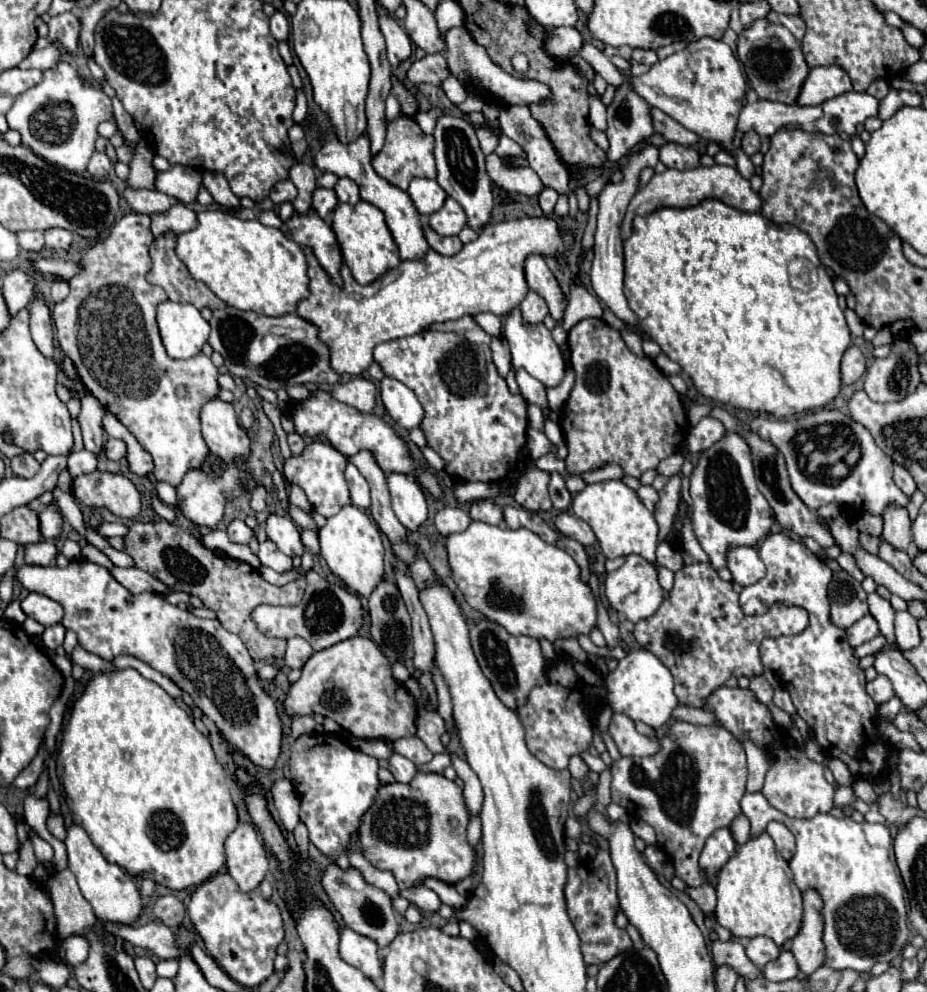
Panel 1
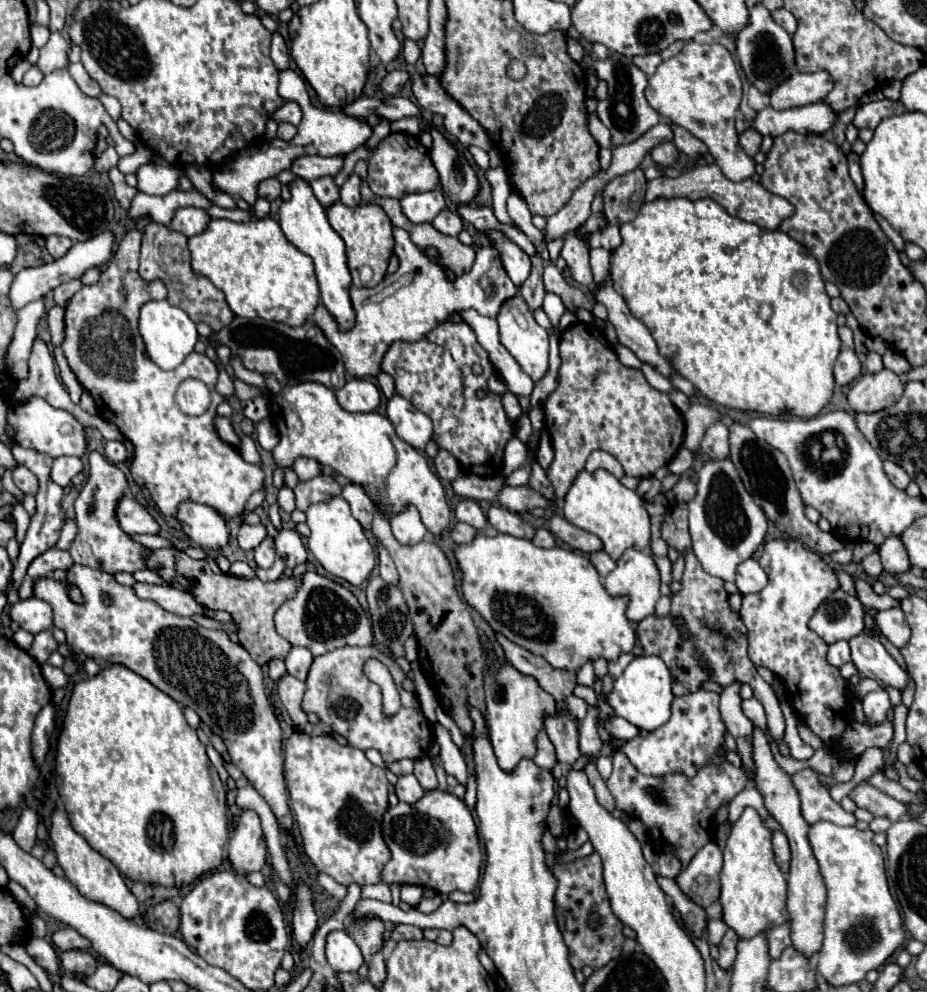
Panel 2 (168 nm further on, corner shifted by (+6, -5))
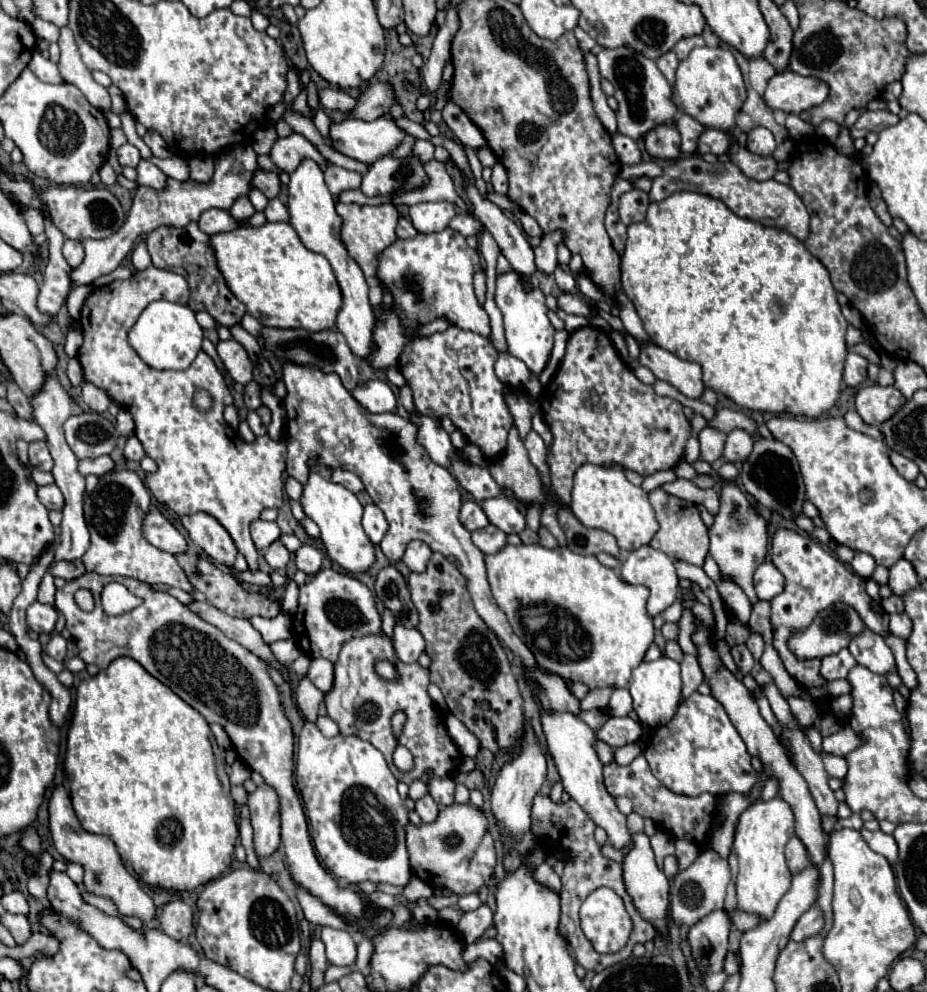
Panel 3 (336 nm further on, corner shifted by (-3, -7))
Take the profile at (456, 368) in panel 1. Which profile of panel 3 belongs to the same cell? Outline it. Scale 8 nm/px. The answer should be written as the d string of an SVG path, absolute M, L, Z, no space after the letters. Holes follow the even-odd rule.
M449 325L443 333L413 337L405 345L397 365L413 391L417 409L433 419L449 417L467 441L477 445L487 459L497 459L503 453L507 433L513 425L513 417L503 399L505 385L493 371L495 361L497 351L487 337Z

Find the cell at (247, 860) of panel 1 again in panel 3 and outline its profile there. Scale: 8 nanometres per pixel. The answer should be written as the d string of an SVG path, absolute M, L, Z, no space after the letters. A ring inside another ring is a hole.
M261 785L249 795L251 825L255 829L255 851L259 857L269 857L279 847L279 795L273 787Z

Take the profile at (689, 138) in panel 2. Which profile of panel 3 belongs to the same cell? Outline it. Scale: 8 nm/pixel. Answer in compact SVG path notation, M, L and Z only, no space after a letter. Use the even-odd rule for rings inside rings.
M707 129L701 139L699 139L699 155L705 155L705 153L715 153L715 155L721 155L721 153L727 153L729 147L733 145L733 135L731 131L719 131L719 129Z

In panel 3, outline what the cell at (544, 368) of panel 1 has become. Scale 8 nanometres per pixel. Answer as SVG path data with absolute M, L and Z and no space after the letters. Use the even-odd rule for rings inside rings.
M507 271L497 275L497 289L495 289L495 303L503 313L503 323L505 323L505 337L509 345L509 353L517 359L521 359L531 373L539 375L553 349L553 335L555 329L547 317L547 305L545 305L545 295L539 287L533 287L527 283L519 273Z

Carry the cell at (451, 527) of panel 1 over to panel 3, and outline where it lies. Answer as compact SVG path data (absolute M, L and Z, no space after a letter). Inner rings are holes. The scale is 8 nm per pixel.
M487 525L483 529L473 531L473 543L483 551L483 553L497 553L507 545L507 533L501 531L501 547L499 547L499 529L493 525Z

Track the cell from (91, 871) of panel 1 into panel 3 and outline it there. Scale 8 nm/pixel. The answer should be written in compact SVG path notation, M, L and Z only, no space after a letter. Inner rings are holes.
M57 785L51 793L51 799L49 799L49 829L51 829L51 839L53 839L57 853L65 861L75 861L75 863L83 865L83 869L85 869L83 883L85 883L85 889L89 893L113 899L117 909L123 915L139 917L143 923L147 923L155 917L157 909L155 909L153 899L139 887L137 879L123 867L123 861L121 861L113 841L105 835L93 835L93 833L81 829L77 815L71 807L71 799L69 799L67 791L63 789L63 785ZM51 819L53 819L53 825L51 825Z

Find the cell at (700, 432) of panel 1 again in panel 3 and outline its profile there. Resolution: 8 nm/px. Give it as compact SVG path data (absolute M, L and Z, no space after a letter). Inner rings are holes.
M733 429L727 435L723 457L731 463L739 459L745 461L745 457L749 457L749 449L753 449L753 437L749 437L749 433L745 433L743 429Z

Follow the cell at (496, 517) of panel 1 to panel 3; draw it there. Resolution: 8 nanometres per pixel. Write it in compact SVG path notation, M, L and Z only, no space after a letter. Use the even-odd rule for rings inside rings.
M465 501L461 505L461 515L459 515L459 521L461 525L467 529L467 531L477 531L477 529L483 529L489 525L483 509L479 503L475 501Z

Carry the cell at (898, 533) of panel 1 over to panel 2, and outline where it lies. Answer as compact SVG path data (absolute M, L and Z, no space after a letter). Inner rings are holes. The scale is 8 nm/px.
M890 535L888 539L884 539L884 543L878 547L878 553L880 553L880 559L882 559L884 571L888 571L890 575L910 569L908 553L906 553L906 547L904 547L900 537Z

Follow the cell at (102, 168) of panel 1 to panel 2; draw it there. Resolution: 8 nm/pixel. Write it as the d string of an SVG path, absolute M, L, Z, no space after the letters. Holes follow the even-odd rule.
M108 147L100 157L96 157L96 161L94 161L94 171L96 171L96 173L108 173L112 167L116 167L116 163L118 163L116 149L114 149L114 147Z

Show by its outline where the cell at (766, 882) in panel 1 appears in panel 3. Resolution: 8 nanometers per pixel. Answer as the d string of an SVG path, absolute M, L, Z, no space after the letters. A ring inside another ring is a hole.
M773 797L769 801L755 801L749 805L737 821L733 851L739 859L739 877L737 877L737 901L739 909L747 913L761 915L769 919L791 885L791 871L785 863L785 845L787 839L795 835L795 815L791 807L781 799Z

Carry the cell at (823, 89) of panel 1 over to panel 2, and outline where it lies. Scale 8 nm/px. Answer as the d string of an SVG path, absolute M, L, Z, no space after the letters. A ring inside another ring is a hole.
M826 71L794 73L770 93L770 105L774 109L804 107L824 101L828 91L832 91L832 77Z

